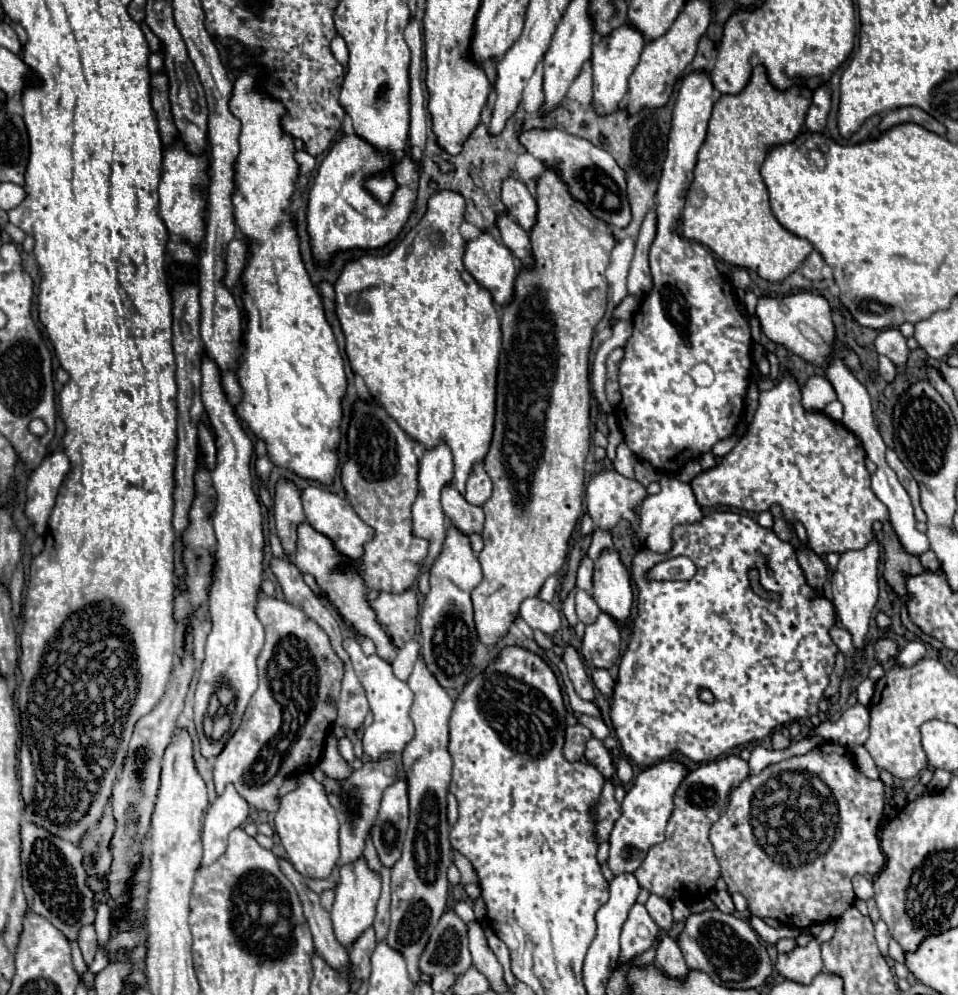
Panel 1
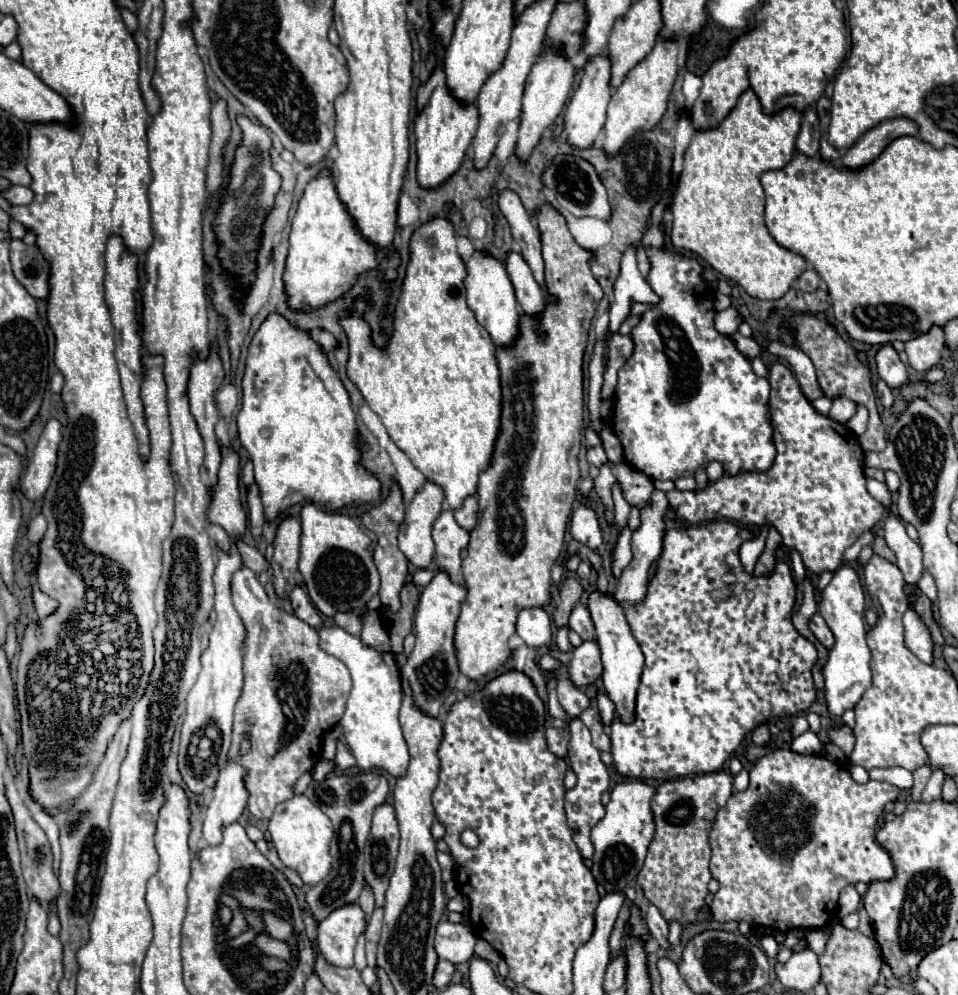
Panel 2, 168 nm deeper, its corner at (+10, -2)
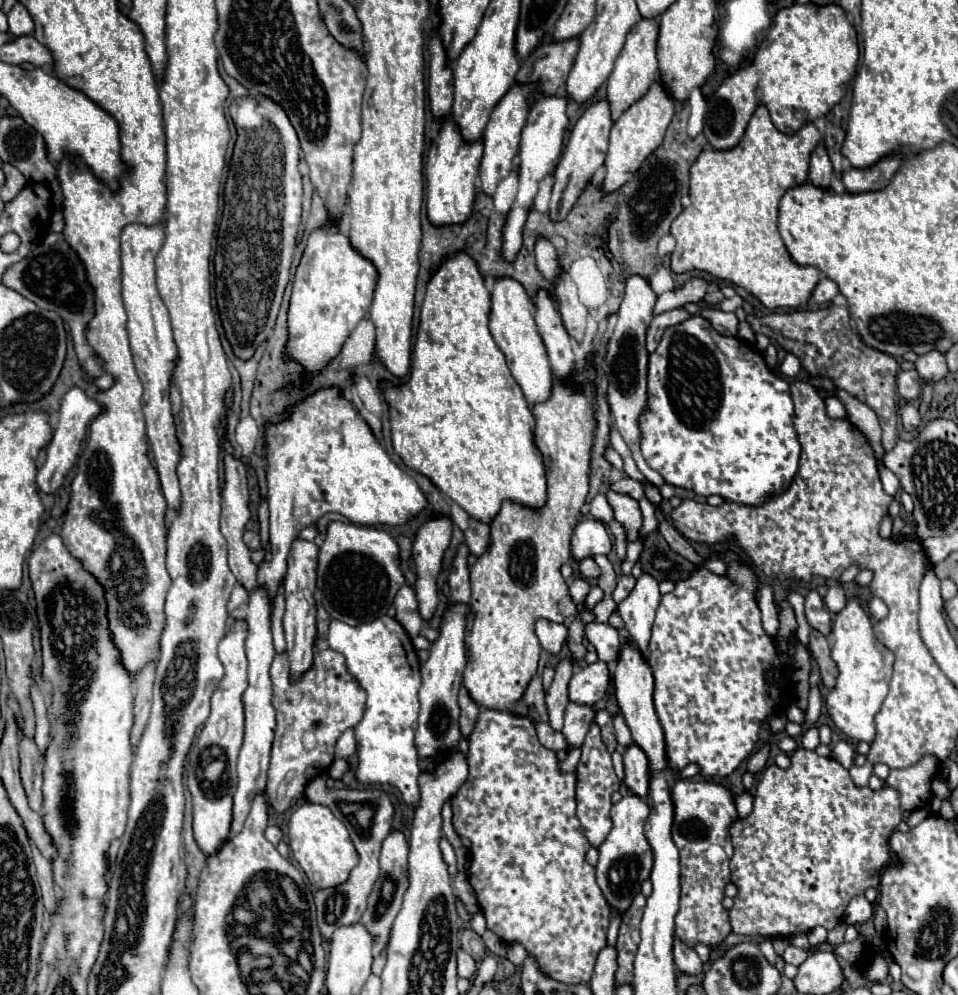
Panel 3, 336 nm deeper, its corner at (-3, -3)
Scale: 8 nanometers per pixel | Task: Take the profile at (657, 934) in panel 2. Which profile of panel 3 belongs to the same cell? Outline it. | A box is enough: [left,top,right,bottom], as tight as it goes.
[673,939,703,975]

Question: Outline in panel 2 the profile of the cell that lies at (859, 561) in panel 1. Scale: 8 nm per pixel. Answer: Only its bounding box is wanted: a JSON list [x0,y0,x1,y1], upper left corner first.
[818,564,872,716]

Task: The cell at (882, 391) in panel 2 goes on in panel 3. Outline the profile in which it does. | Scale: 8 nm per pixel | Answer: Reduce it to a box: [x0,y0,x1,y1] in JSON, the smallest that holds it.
[901,403,921,433]

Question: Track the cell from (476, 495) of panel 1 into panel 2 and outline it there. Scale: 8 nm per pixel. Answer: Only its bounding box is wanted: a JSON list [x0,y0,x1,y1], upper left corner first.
[454,494,478,530]

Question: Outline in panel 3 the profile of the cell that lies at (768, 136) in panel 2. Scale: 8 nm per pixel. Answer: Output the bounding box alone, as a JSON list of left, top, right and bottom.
[671,107,821,309]

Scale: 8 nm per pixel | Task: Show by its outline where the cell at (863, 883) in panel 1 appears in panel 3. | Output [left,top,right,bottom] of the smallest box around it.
[845,895,873,925]

